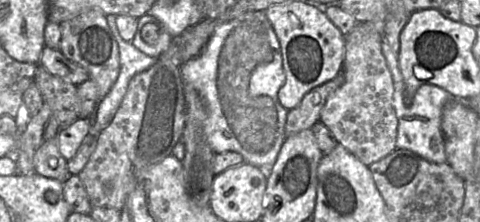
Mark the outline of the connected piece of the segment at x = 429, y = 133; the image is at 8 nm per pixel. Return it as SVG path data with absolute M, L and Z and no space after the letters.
M382 42L382 53L386 60L393 80L393 107L398 120L396 147L412 151L432 163L447 163L444 135L441 129L442 111L446 103L455 97L448 91L432 84L421 85L410 106L403 99L404 80L396 55L387 42Z

